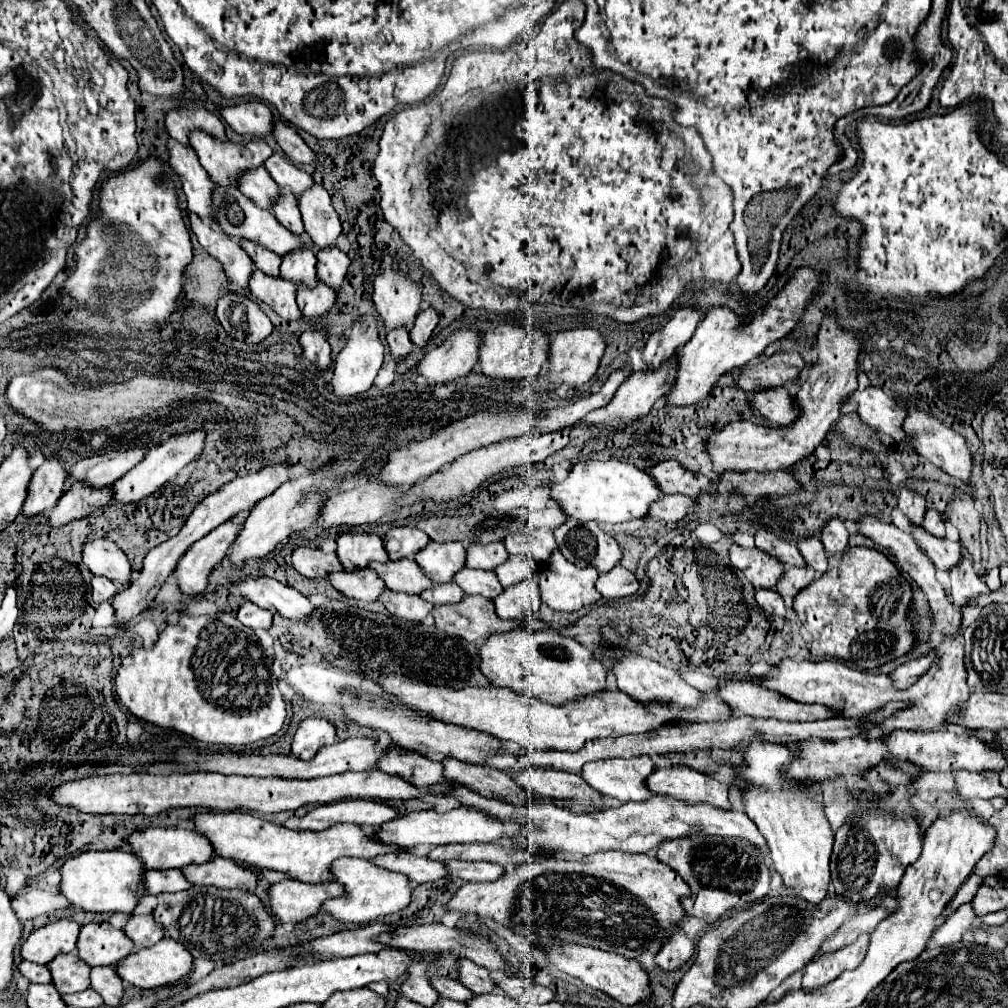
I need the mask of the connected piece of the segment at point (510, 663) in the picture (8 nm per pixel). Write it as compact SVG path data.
M517 627L507 633L491 633L479 647L479 669L499 687L515 689L517 693L545 699L553 705L563 705L579 695L605 689L607 669L593 659L593 651L579 645L575 639L547 631L531 631Z

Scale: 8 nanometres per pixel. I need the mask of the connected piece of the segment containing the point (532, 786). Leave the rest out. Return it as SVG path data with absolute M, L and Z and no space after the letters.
M527 769L523 773L513 773L511 777L523 789L551 799L557 807L563 807L575 815L605 809L603 795L591 789L591 785L587 785L579 773L567 773L559 769Z

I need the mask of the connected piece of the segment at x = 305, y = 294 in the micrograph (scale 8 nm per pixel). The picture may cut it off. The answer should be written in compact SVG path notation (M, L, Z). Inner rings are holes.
M315 281L313 287L299 283L297 285L297 303L299 303L301 313L307 319L319 321L323 315L327 315L327 311L335 303L335 291L329 285L325 285L323 281Z

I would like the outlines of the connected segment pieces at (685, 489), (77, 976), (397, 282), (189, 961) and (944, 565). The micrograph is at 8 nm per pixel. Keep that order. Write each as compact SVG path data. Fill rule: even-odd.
M661 461L645 469L649 477L657 483L661 493L681 493L681 495L697 495L705 485L711 485L715 489L715 483L709 481L701 473L691 473L685 467L681 467L677 461Z
M75 953L59 954L49 965L53 985L61 995L79 993L89 987L89 965L83 963Z
M385 269L383 275L375 275L373 279L373 303L377 307L377 313L381 315L387 331L397 329L401 325L409 327L415 315L419 313L421 303L421 287L407 275L403 269Z
M163 937L159 943L155 943L153 947L149 949L139 949L131 955L127 955L125 959L121 959L115 967L117 975L125 981L129 981L131 985L135 987L141 987L141 989L155 989L155 987L165 987L165 985L173 985L181 979L187 977L187 973L191 971L191 965L193 965L193 957L191 953L179 945L177 941L169 939L169 937Z
M911 525L911 535L937 569L951 569L953 565L957 565L961 557L961 543L949 541L947 537L935 537L927 533L921 525Z

